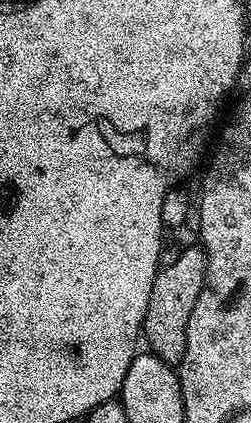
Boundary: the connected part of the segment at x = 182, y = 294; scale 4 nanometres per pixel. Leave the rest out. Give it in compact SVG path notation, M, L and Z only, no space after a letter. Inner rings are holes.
M193 243L190 249L185 249L173 262L162 264L157 270L157 278L151 287L151 299L147 303L147 315L143 326L143 341L147 344L148 352L153 353L161 361L168 365L180 366L185 348L187 347L187 323L191 319L191 311L195 311L195 303L199 303L199 291L205 286L205 272L207 271L207 259L205 250L200 244Z

